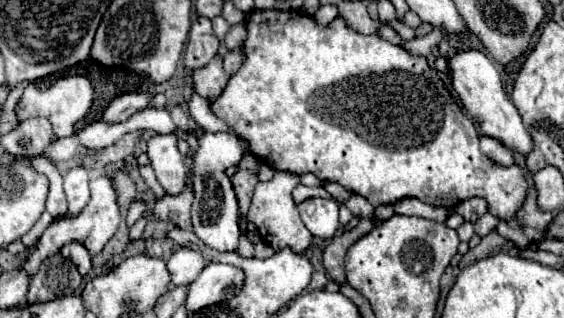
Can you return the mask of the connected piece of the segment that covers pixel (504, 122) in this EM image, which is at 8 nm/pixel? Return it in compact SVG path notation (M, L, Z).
M460 51L456 53L450 61L450 75L452 75L452 85L464 105L464 109L468 111L468 115L480 125L482 135L492 137L496 141L500 141L504 147L518 151L520 155L528 155L534 149L534 141L532 135L528 133L528 129L522 123L522 117L518 113L518 109L514 107L514 103L508 99L504 85L500 81L500 73L496 71L496 67L490 63L490 59L480 53L480 51Z

